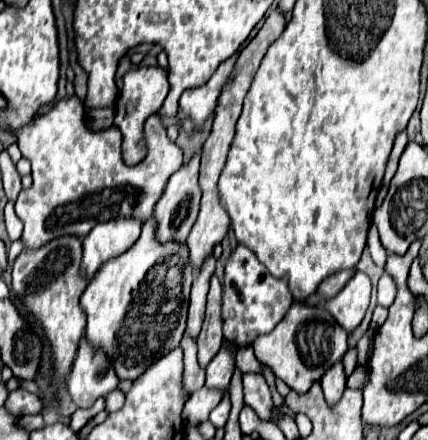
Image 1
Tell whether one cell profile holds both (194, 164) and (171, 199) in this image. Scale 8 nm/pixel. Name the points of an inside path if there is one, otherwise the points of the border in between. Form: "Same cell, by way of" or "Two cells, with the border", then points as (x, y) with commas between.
Same cell, by way of (186, 183)

